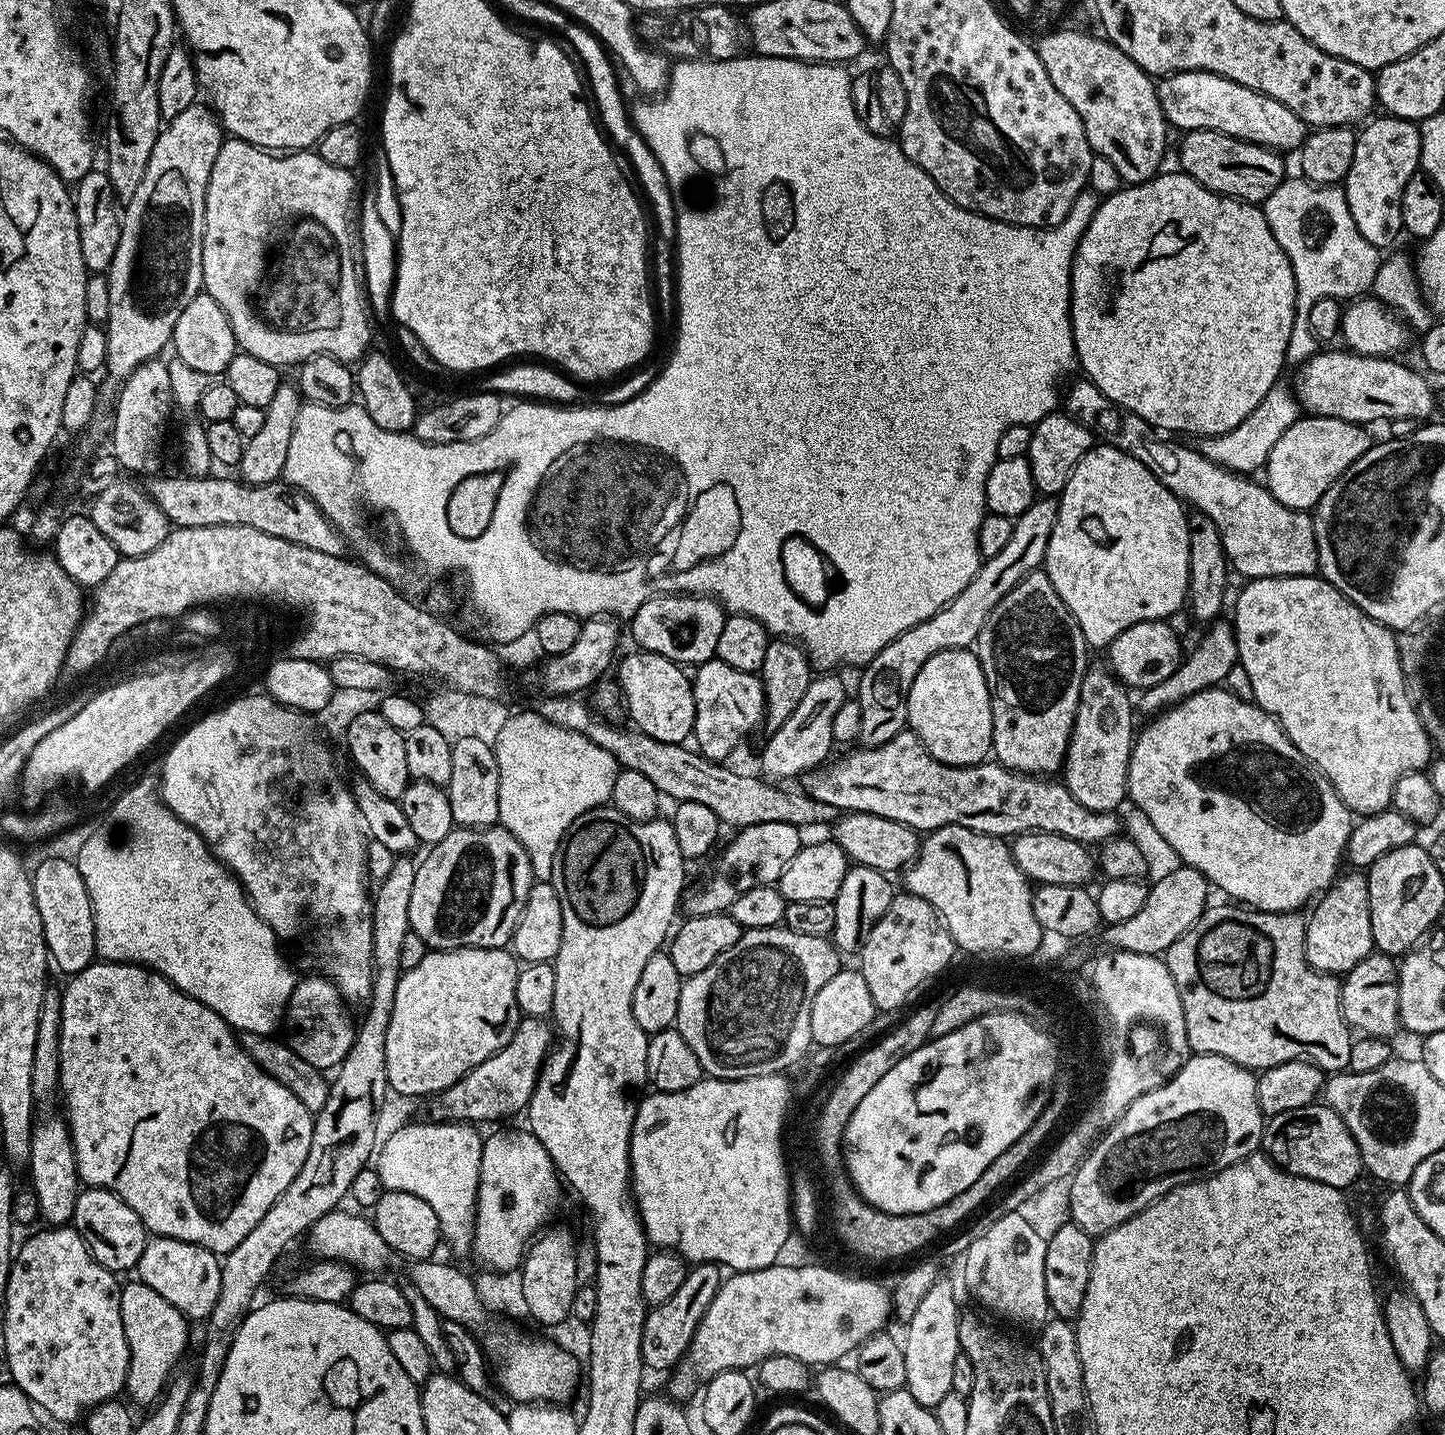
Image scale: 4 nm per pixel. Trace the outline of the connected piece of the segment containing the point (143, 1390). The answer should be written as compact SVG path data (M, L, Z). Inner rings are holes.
M139 1282L125 1283L121 1287L120 1313L128 1343L127 1395L132 1395L140 1404L155 1405L170 1377L177 1371L180 1355L188 1348L190 1321L177 1308L170 1306L158 1290L150 1290L150 1286Z

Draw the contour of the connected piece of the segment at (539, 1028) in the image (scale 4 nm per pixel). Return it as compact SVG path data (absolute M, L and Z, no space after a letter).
M524 1016L514 1030L510 1042L502 1046L486 1062L474 1066L454 1086L437 1092L427 1101L427 1119L432 1122L477 1122L476 1120L504 1120L525 1111L534 1094L540 1067L554 1043L554 1032L547 1019Z

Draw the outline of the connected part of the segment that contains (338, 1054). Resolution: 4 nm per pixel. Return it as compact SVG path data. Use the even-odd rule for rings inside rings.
M323 975L297 979L286 1013L287 1043L299 1056L306 1058L310 1066L321 1070L335 1069L346 1058L356 1037L357 1025L354 1020L352 1024L347 1007L349 1005L341 996L340 989Z

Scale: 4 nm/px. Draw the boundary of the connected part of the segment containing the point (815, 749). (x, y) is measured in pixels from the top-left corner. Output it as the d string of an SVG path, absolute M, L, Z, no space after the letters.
M820 674L812 679L801 702L790 718L766 741L760 758L761 777L769 783L780 784L796 775L806 774L825 763L824 758L834 748L834 718L847 700L844 684L836 674Z

